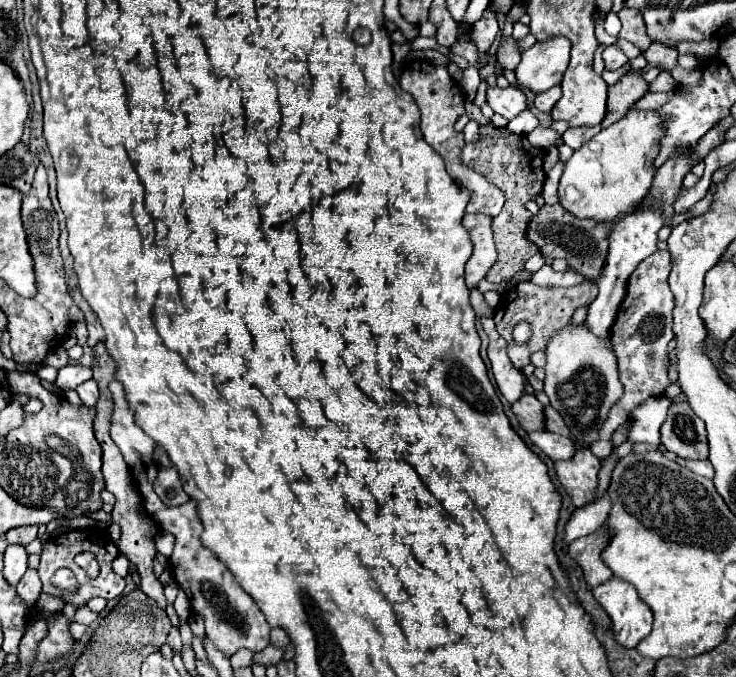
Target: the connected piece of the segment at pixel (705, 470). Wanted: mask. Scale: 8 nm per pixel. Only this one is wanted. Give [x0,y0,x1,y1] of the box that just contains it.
[678,460,714,478]

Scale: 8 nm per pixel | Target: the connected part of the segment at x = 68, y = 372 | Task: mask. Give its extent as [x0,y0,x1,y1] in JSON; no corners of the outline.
[54,364,92,392]

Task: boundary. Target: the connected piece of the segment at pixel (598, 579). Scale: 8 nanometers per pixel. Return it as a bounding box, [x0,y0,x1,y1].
[568,528,612,590]

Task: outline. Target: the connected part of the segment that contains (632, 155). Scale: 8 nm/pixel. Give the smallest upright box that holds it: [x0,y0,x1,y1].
[560,110,666,222]

